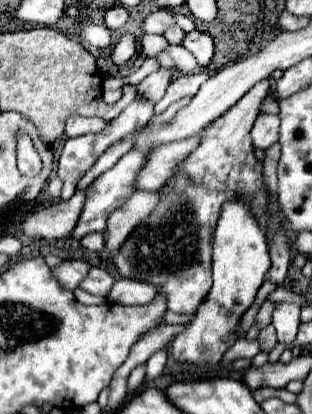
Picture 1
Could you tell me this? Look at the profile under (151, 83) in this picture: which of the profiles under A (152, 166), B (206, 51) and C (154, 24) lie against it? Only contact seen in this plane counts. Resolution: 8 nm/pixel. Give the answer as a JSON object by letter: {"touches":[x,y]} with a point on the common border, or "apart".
{"A":"apart","B":"apart","C":"apart"}

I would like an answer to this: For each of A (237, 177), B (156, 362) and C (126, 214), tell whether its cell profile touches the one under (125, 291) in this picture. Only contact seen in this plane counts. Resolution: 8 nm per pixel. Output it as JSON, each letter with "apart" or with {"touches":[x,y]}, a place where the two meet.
{"A":{"touches":[141,281]},"B":"apart","C":"apart"}

